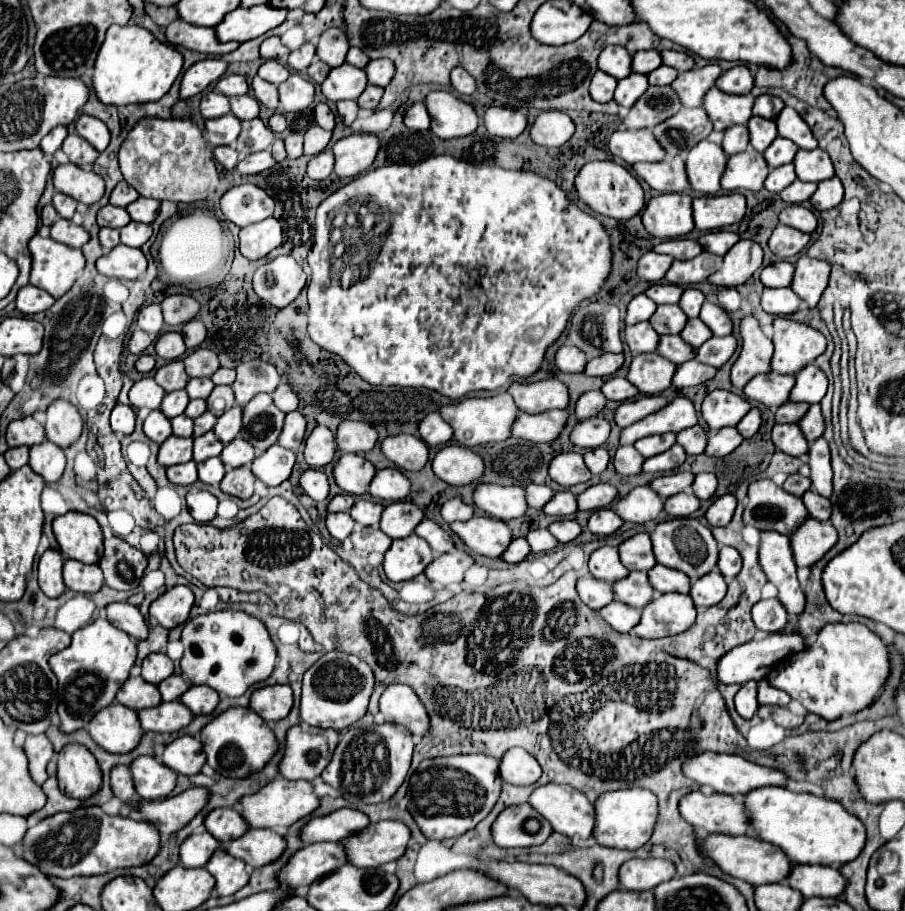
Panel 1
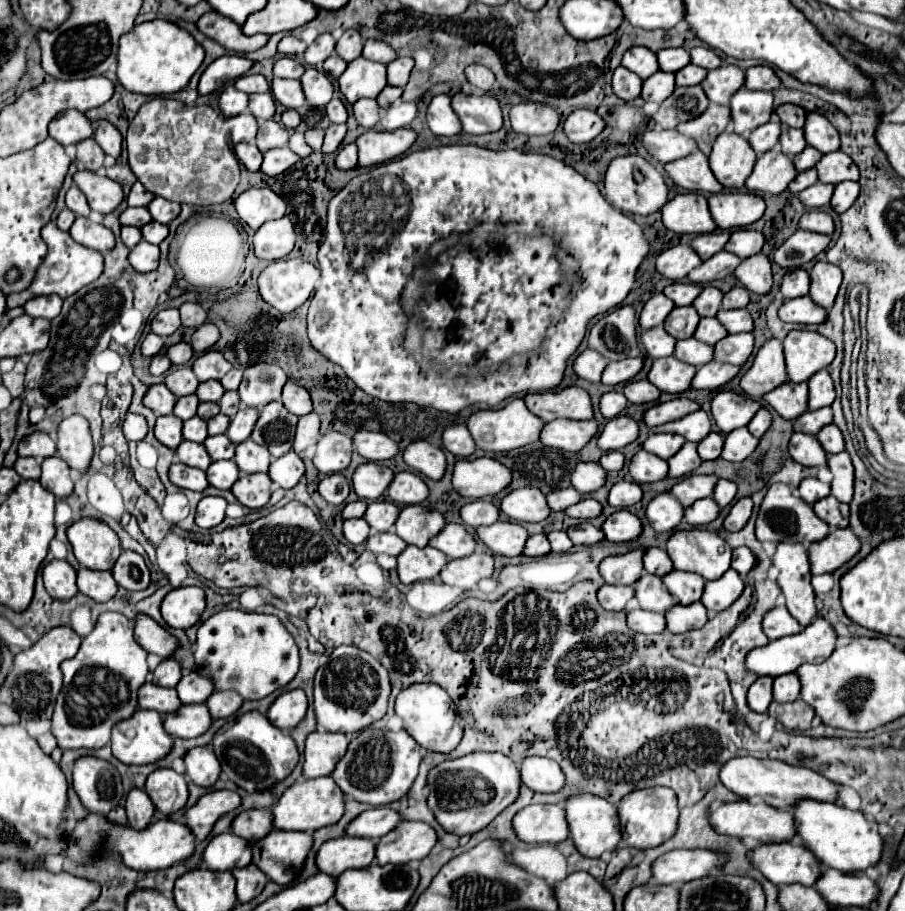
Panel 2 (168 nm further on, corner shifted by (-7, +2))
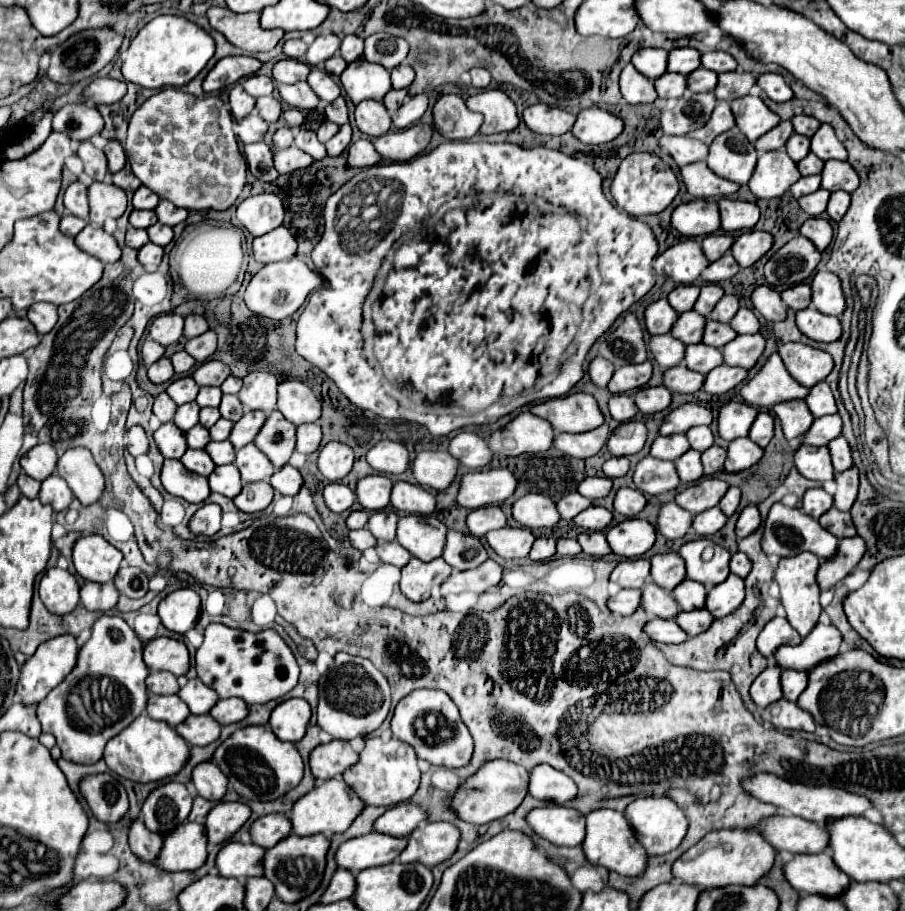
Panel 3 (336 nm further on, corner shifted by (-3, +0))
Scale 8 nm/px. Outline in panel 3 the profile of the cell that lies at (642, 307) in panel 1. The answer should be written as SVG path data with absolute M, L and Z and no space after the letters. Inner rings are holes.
M666 298L652 302L644 312L646 330L650 334L666 334L672 328L674 318L678 318L678 314L674 312L674 308L668 304Z

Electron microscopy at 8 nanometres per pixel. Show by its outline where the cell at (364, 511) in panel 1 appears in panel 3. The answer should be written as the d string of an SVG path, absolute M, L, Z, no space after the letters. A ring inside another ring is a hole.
M376 510L370 514L366 528L374 534L376 540L394 540L396 538L398 514L394 510Z

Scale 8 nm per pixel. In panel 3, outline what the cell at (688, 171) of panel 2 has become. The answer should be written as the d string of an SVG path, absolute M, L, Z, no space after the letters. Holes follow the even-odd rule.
M694 162L680 168L680 176L694 198L720 198L734 194L740 186L716 176L706 162Z

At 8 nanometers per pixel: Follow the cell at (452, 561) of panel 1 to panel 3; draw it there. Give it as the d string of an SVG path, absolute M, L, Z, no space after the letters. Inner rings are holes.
M486 560L474 570L468 572L452 572L446 584L442 584L442 596L460 594L460 592L474 592L482 594L488 586L498 584L502 578L502 568L494 560Z

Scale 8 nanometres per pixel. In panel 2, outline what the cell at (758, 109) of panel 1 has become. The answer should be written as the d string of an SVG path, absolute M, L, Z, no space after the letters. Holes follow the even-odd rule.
M784 104L784 106L776 108L776 114L778 114L780 122L790 128L802 128L806 122L806 110L800 106L794 106L794 104Z

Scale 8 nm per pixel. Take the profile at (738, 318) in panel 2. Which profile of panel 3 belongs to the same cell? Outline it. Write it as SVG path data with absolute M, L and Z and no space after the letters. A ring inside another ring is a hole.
M740 308L740 312L736 312L736 316L730 320L730 326L738 334L756 334L760 330L758 318L748 308Z

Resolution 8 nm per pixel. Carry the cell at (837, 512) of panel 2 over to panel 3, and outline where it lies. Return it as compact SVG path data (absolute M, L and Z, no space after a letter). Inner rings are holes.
M830 508L820 516L822 528L826 528L830 534L836 538L846 538L846 536L856 536L856 528L852 524L852 518L848 512L840 512L838 508Z

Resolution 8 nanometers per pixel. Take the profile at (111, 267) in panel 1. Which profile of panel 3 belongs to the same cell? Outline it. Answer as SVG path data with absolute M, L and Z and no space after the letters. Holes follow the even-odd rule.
M148 242L146 246L142 246L138 250L138 262L142 266L154 266L154 270L156 270L158 264L160 264L160 260L162 260L162 248L156 246L156 244L152 244L152 242Z

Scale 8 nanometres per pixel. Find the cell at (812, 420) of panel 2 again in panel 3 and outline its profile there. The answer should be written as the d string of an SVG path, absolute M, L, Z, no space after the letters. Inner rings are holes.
M828 414L812 422L812 426L802 436L802 442L808 446L826 446L834 436L840 436L840 430L842 430L840 416Z

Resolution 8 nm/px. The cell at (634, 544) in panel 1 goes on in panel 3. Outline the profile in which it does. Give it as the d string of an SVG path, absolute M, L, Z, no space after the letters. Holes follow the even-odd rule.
M666 552L666 554L656 554L650 560L652 564L652 578L660 588L672 590L676 588L684 578L686 578L686 568L682 558L676 552Z

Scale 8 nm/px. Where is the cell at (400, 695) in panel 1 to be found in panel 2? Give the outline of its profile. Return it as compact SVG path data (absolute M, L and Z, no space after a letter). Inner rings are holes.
M422 682L422 684L412 684L406 690L402 690L396 698L396 714L404 722L404 730L426 750L430 752L440 752L448 754L452 752L460 740L462 740L462 724L460 724L460 714L448 696L446 690L442 690L438 684Z

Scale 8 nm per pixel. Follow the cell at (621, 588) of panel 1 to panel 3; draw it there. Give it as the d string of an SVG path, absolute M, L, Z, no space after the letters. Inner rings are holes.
M654 582L646 584L642 588L642 608L646 610L648 616L658 616L658 618L672 618L680 612L672 592L656 586Z

